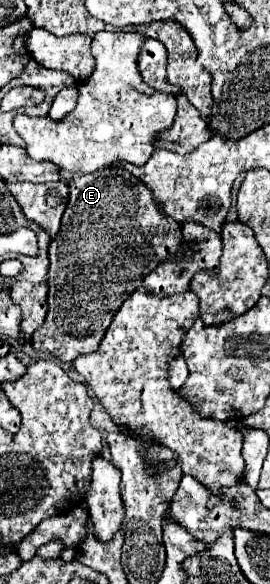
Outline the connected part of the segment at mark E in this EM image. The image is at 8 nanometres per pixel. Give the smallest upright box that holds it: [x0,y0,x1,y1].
[32,167,180,363]

